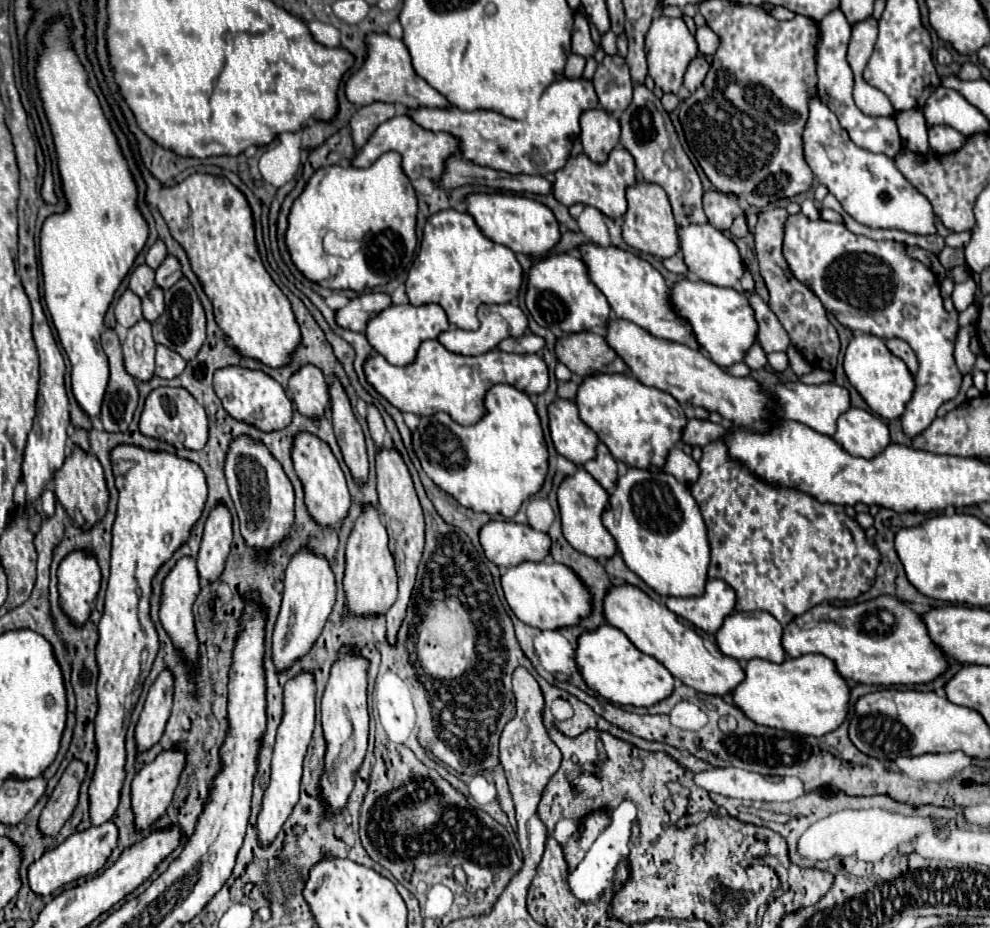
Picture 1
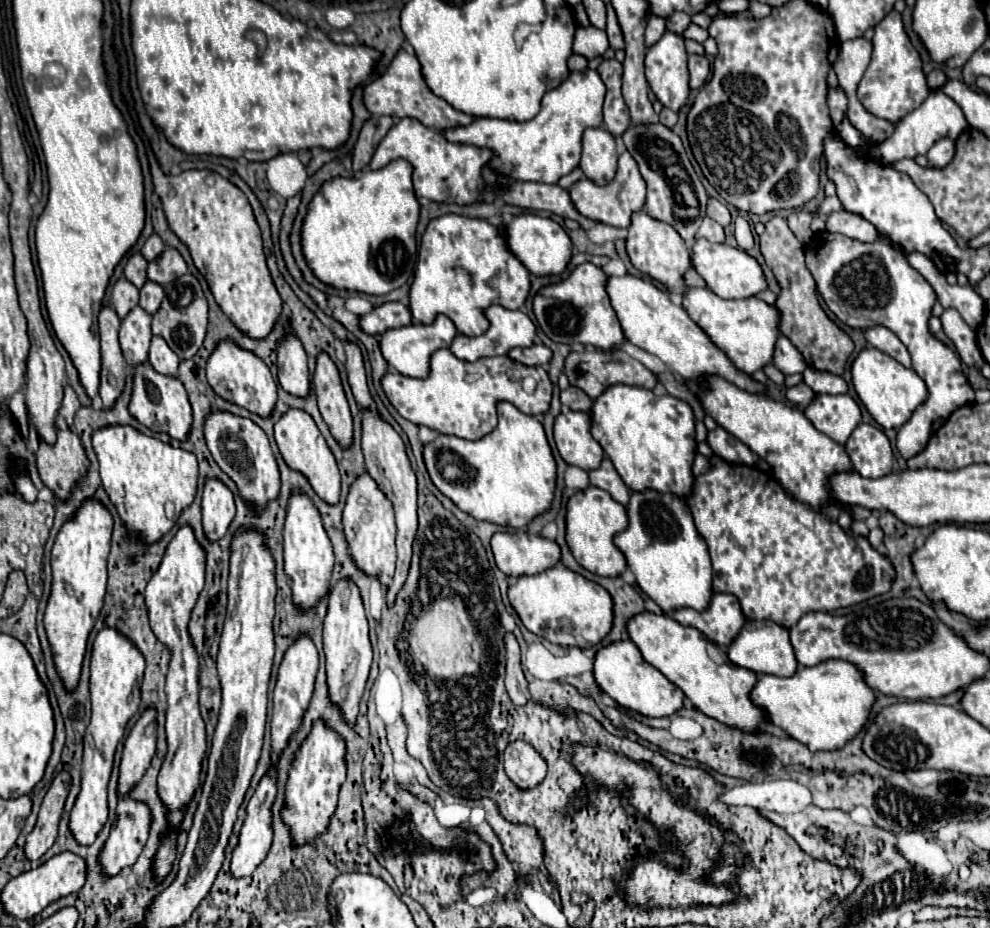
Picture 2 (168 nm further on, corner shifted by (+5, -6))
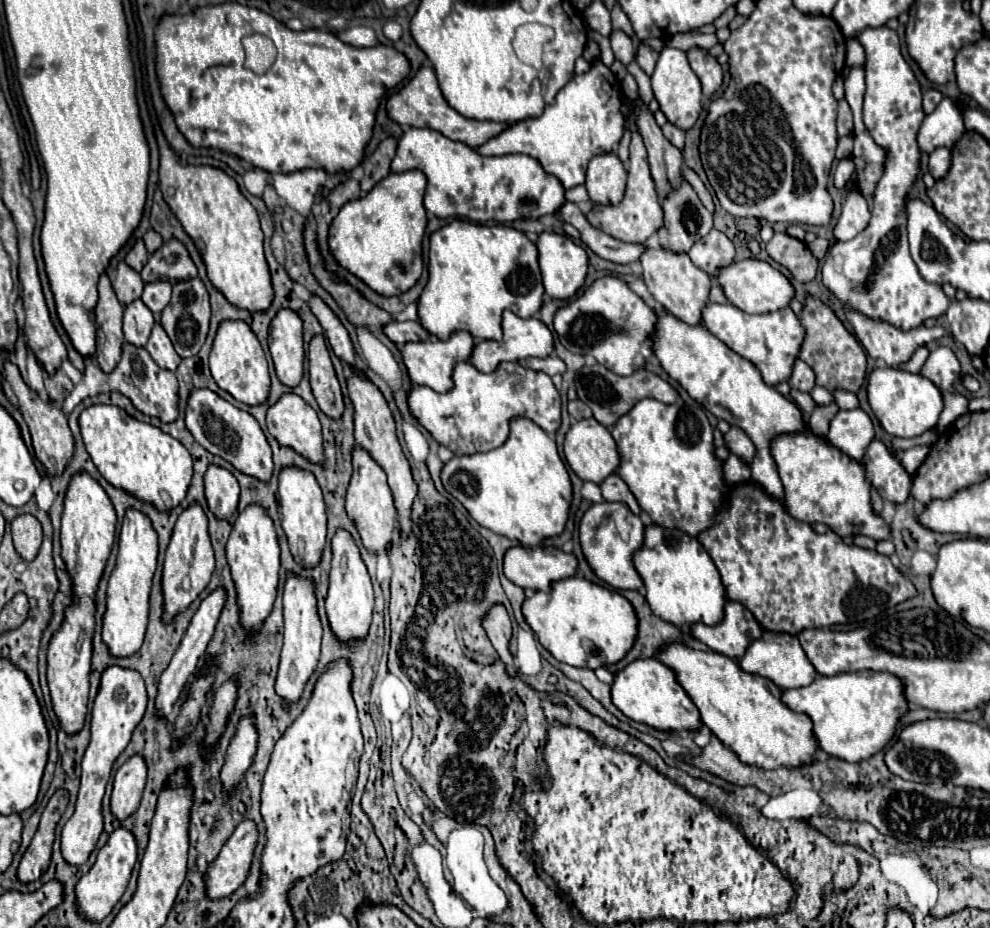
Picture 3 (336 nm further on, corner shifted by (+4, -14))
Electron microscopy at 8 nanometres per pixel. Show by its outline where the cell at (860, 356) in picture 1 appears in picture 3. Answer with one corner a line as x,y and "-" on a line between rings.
875,368
869,374
867,384
869,406
879,418
881,426
899,438
915,438
937,426
939,414
943,412
943,394
941,390
921,374
909,374
897,368

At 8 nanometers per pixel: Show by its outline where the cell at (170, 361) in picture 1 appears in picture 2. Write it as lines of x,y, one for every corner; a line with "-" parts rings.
154,336
152,338
152,344
150,344
150,364
152,368
158,372
158,374
164,374
164,376
176,376
178,374
178,356
168,348
168,344

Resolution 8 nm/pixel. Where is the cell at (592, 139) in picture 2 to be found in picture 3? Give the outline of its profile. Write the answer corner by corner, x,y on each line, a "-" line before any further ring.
601,154
589,162
585,188
593,204
619,204
625,196
627,170
615,154

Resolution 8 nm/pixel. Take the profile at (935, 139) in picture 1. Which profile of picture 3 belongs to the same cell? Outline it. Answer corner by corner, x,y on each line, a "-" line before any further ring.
935,148
929,156
929,172
935,180
943,178
951,166
951,152
947,148

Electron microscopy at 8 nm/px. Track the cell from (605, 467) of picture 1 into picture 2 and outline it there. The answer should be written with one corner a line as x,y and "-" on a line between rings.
604,456
602,464
600,464
598,468
594,468
594,470
590,470
588,476
590,476
590,484
592,484
592,486
606,490
616,502
620,502
620,504
624,504
624,506
628,504
630,490
628,490
628,486
622,482
622,478
618,476
618,472
616,472
616,468
612,466
612,462
610,462
608,456

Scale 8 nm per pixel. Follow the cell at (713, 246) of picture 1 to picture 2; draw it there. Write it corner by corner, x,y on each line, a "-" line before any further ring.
696,238
692,246
692,266
704,278
706,286
720,298
748,298
766,290
764,274
758,262
740,248
728,244
712,244
708,240

